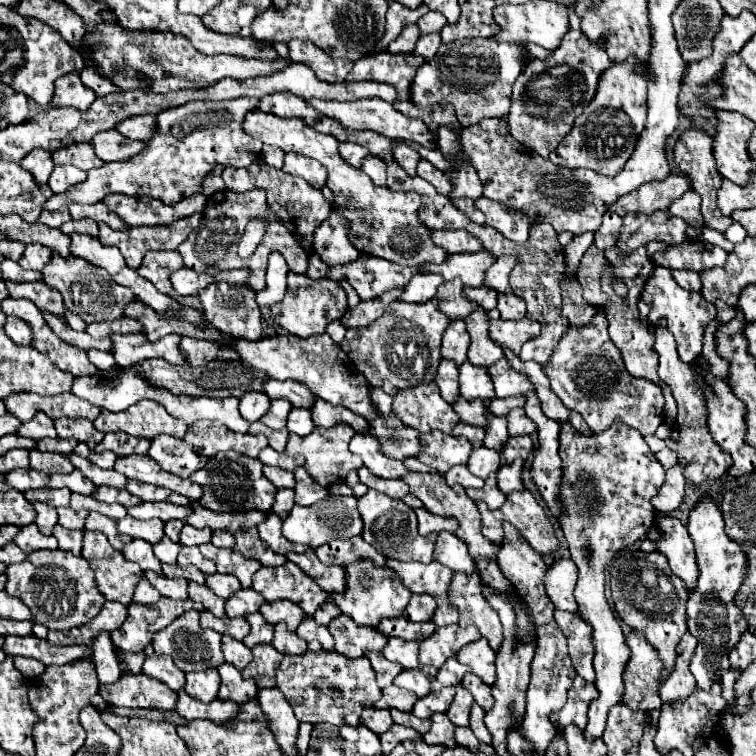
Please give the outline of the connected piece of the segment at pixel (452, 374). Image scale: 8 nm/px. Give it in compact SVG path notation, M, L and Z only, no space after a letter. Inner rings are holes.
M446 359L440 361L440 367L438 367L434 383L438 385L440 395L448 403L458 401L458 397L460 397L460 391L458 391L458 367L452 361L446 361Z

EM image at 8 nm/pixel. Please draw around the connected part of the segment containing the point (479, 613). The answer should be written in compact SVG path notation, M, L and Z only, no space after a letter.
M454 573L450 585L450 601L458 607L460 627L476 625L490 647L498 651L502 643L502 625L496 617L496 611L484 601L480 593L480 579L476 575L466 577L464 573Z

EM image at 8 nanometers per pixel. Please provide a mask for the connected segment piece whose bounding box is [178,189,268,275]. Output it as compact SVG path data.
M252 189L246 193L234 193L234 191L218 191L212 197L208 197L208 205L204 209L204 217L198 229L194 229L188 239L178 247L184 265L194 269L196 273L208 273L218 275L224 269L236 269L242 267L242 259L236 253L236 245L240 243L240 237L244 235L244 229L252 215L266 215L268 203L266 193L262 189Z

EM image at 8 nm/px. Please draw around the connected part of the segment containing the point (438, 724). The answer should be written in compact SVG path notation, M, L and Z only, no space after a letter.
M434 713L432 717L432 727L430 731L424 735L426 743L434 743L434 745L444 745L444 747L454 747L454 729L456 725L452 725L452 721L448 721L446 713Z

